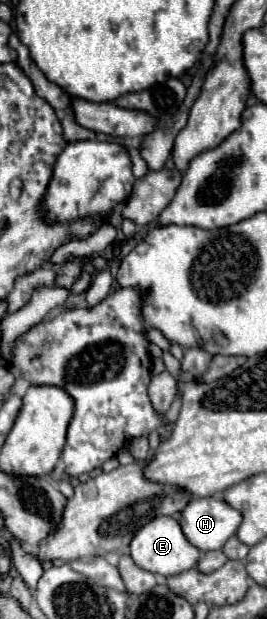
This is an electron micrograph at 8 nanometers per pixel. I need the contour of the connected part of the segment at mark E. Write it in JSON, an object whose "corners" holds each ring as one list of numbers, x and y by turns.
{"corners":[[161,515,161,517,151,519,145,527,141,527,141,531,137,531,137,535,133,537,133,543,131,543,131,557,145,571,173,577,183,571,193,569,199,563,201,551,187,541,177,519]]}

